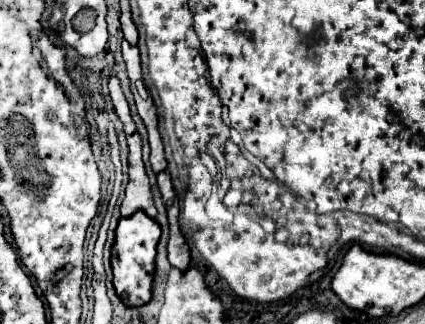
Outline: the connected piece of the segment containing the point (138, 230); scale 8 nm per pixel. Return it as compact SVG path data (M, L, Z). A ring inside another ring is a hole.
M137 211L127 219L119 219L119 225L115 229L113 253L111 253L113 287L119 299L129 307L145 305L151 299L151 283L155 273L155 247L157 247L159 235L161 235L161 229L157 221L147 217L143 211Z

